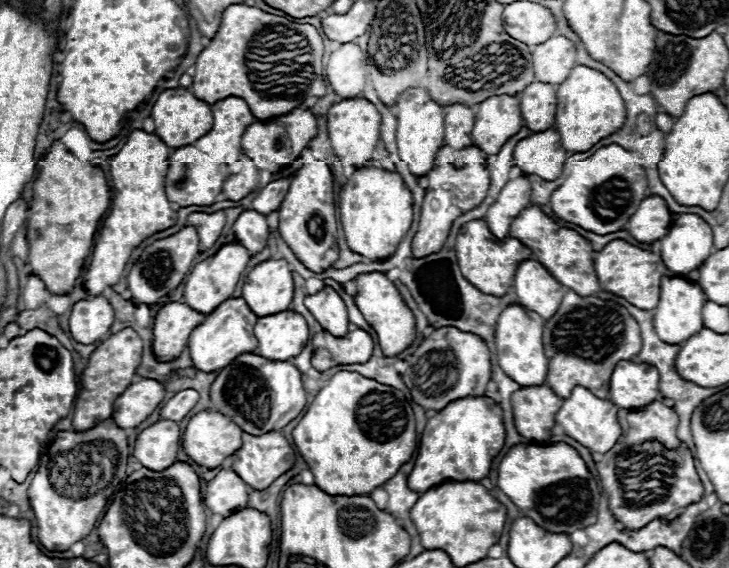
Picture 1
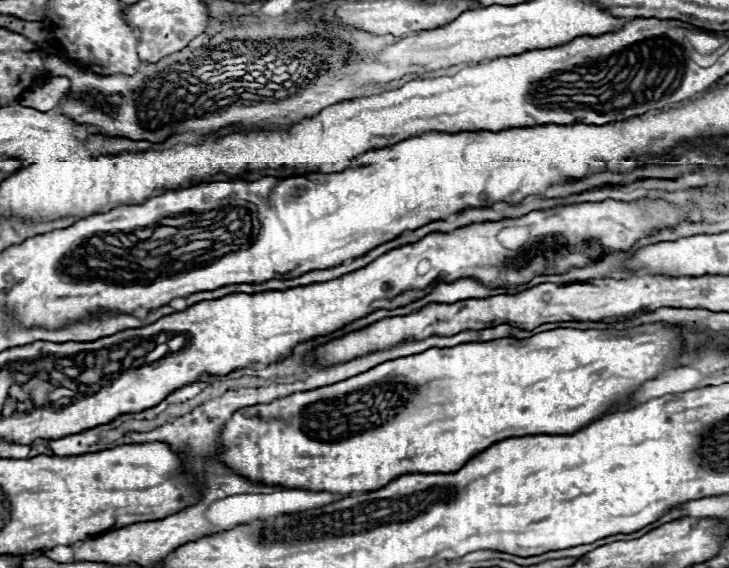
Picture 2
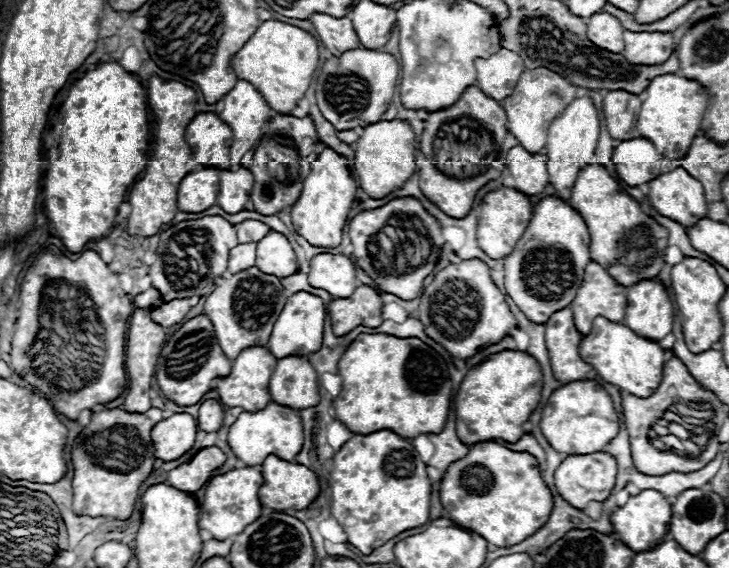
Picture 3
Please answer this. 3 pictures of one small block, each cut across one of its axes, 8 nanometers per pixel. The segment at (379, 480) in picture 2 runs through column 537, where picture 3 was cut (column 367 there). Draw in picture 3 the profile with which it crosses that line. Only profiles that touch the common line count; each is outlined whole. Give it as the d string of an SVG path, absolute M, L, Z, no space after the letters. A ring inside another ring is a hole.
M360 334L338 362L342 390L334 398L334 418L352 434L390 430L400 438L440 434L450 408L452 382L444 358L418 338Z

